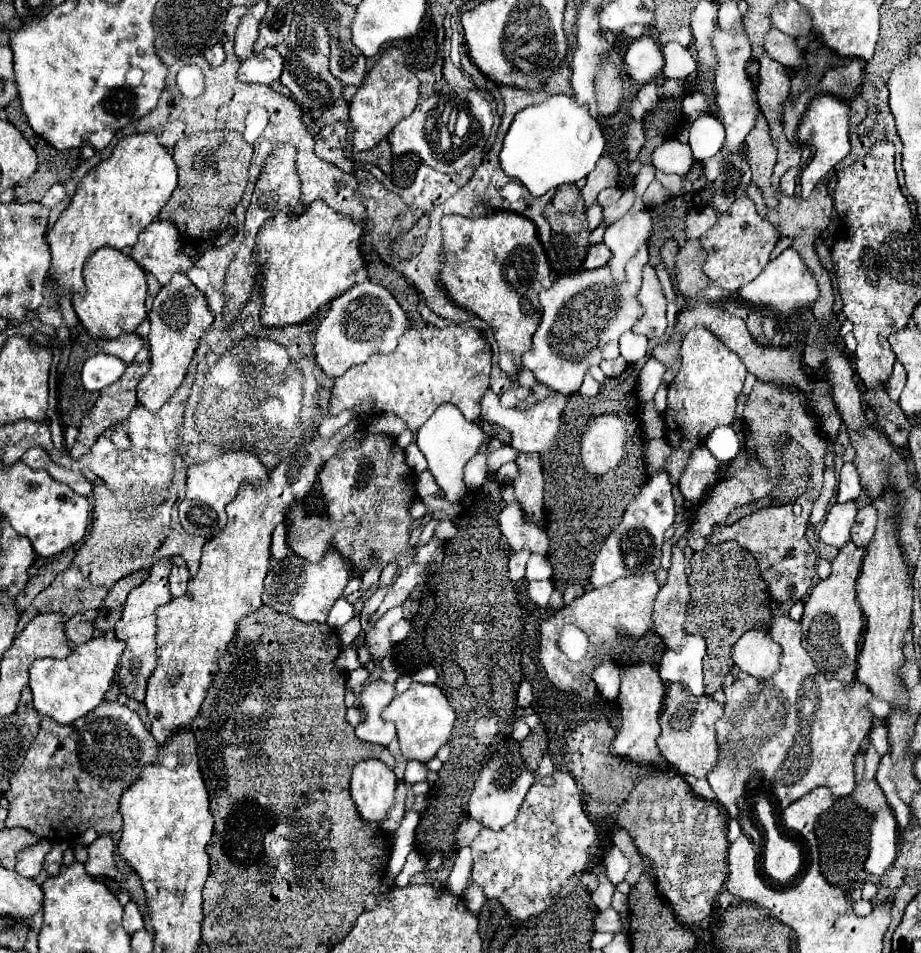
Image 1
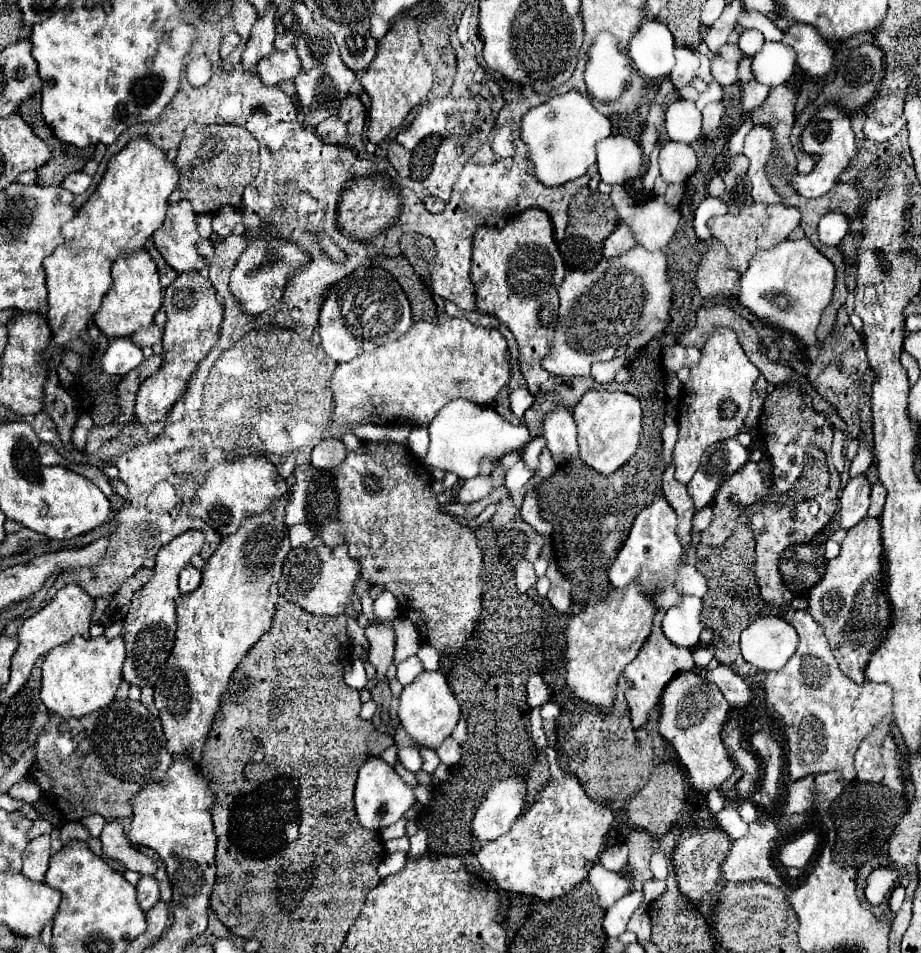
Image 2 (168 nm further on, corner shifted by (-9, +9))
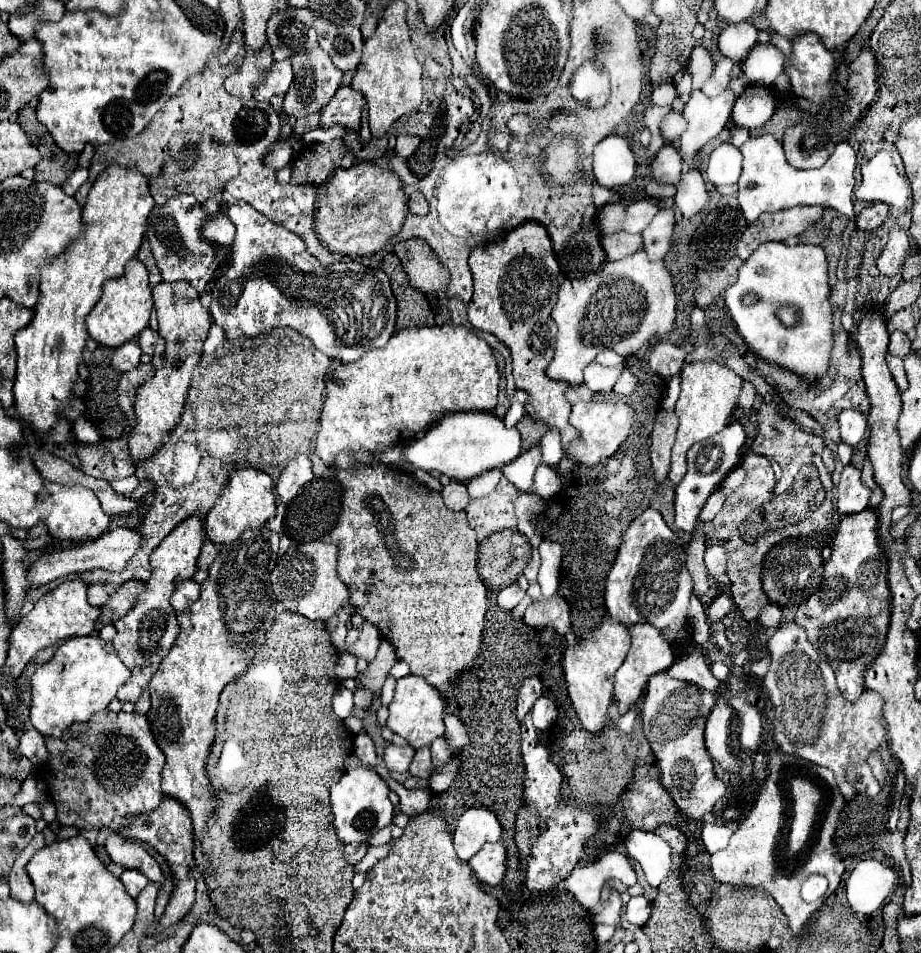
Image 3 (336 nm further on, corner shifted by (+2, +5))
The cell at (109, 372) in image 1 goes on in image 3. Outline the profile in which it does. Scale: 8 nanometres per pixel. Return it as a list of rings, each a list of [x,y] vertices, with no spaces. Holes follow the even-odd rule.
[[[129,340],[113,352],[111,368],[117,372],[127,372],[133,366],[139,366],[139,356],[141,356],[141,348],[137,346],[137,340]]]

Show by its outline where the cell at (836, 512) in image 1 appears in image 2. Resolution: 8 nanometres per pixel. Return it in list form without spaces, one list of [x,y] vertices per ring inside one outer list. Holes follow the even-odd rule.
[[[854,476],[840,496],[840,526],[850,530],[866,518],[870,506],[870,484],[864,476]]]

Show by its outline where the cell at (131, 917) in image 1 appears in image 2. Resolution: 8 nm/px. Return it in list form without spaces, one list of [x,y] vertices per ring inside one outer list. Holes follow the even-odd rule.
[[[142,876],[136,884],[136,898],[138,904],[144,912],[148,912],[148,908],[152,908],[158,900],[160,900],[160,892],[158,892],[158,882],[154,876]]]

